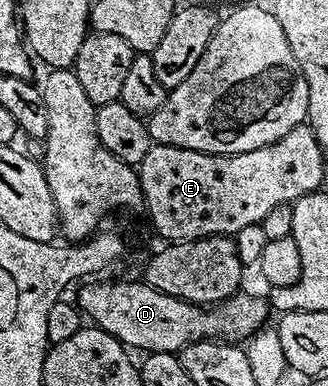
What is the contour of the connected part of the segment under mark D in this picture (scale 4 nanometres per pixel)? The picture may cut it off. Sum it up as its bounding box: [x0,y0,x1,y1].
[76,279,272,354]

